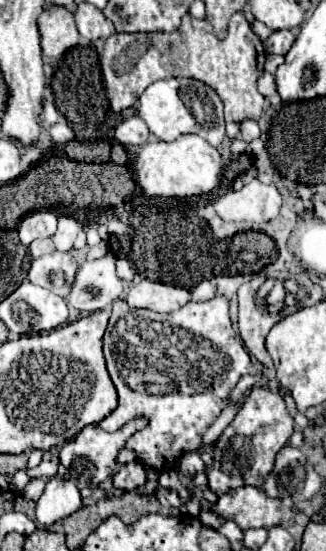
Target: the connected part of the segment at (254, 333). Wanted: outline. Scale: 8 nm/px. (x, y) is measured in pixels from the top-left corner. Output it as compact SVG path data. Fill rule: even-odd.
M263 272L239 288L239 334L249 354L255 356L265 368L273 368L271 356L265 350L265 336L277 324L277 318L271 318L255 302L261 280L265 280Z

